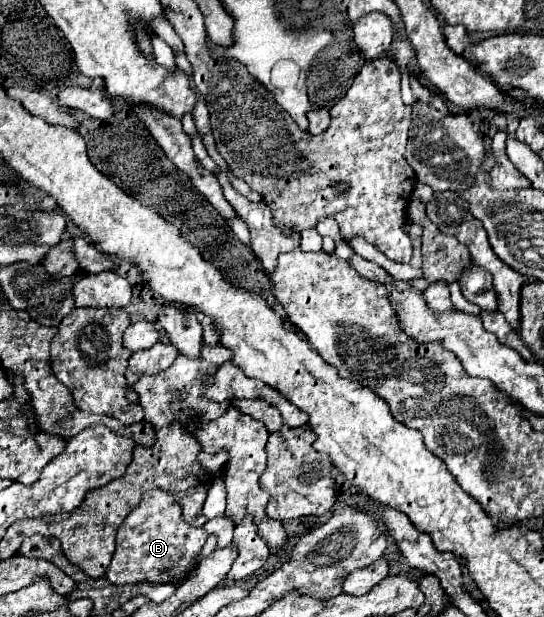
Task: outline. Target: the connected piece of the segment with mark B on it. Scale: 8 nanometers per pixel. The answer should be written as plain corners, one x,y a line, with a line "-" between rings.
149,490
117,530
117,548
105,576
111,584
133,584
139,580
181,584
195,566
195,556
205,540
203,528
193,528
181,518
181,508
171,494

